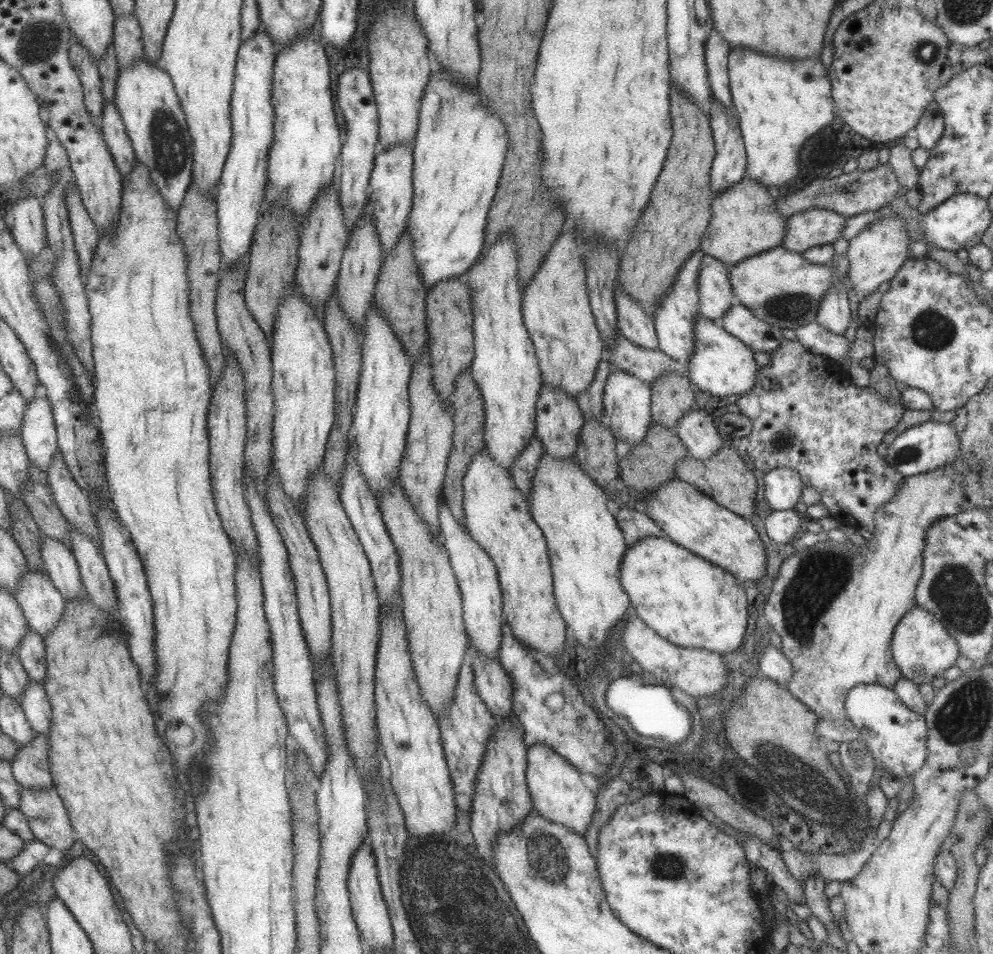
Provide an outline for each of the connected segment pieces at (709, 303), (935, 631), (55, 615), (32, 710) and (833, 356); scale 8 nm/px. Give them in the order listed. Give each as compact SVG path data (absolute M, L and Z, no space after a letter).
M704 254L695 278L699 314L712 321L719 321L727 308L734 304L731 285L727 281L727 265L717 258Z
M913 606L899 618L891 634L889 651L902 676L919 685L930 683L935 676L942 676L943 670L955 666L955 660L959 656L955 639L949 636L935 615L921 606Z
M29 569L17 583L15 600L21 607L27 627L37 631L43 640L61 618L66 603L44 570Z
M29 679L18 701L30 727L47 738L51 725L51 707L43 683Z
M813 320L794 329L795 338L811 354L837 362L847 356L850 342L843 335L833 334Z

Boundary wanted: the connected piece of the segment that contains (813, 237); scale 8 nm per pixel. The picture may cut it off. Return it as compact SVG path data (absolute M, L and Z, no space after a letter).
M827 209L799 211L786 218L781 246L802 253L813 246L833 243L841 236L846 218Z

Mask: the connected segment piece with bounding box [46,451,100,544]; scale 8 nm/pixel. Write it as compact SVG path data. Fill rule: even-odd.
M57 451L51 458L46 478L55 505L61 511L67 524L73 525L79 532L85 533L91 540L100 544L97 526L95 526L96 507L88 499L85 491L76 486L63 456Z

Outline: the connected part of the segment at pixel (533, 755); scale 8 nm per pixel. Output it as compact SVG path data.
M543 744L526 746L525 782L532 808L545 820L561 824L571 832L582 835L595 810L596 794L591 792L579 778L578 770L569 764L561 755Z

